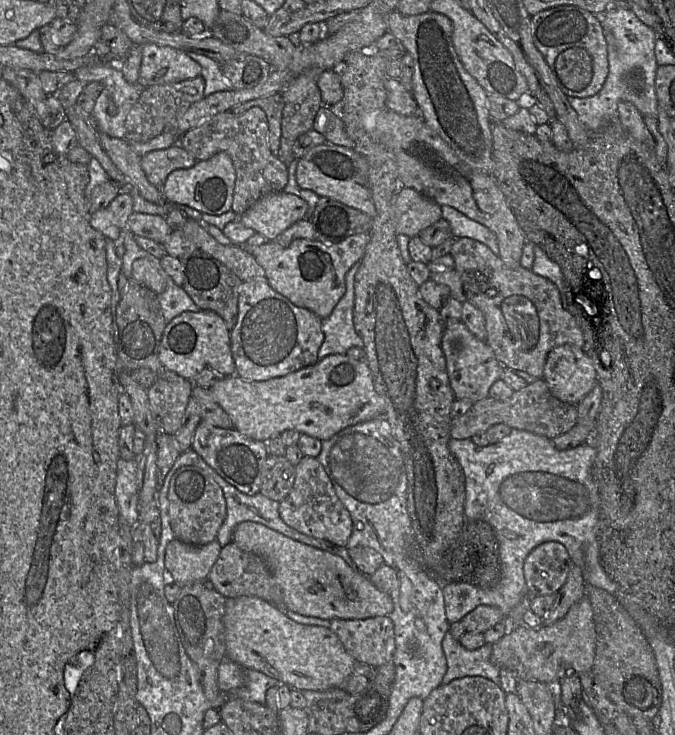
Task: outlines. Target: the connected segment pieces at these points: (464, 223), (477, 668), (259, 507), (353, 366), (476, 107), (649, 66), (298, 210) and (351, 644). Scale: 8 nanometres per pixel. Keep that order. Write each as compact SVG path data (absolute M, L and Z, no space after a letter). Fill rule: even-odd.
M441 206L441 209L442 218L448 222L455 239L469 238L478 241L487 246L494 255L499 256L498 242L490 229L450 206Z
M450 632L442 640L442 649L447 661L447 670L441 685L467 676L479 676L500 685L500 668L491 660L491 644L484 644L475 650L468 650L454 639Z
M213 469L212 474L210 472L207 472L207 475L209 475L220 486L226 499L227 515L226 515L223 525L218 531L217 538L216 538L222 547L232 542L232 534L235 527L238 524L245 521L251 521L251 522L263 524L266 527L272 530L278 531L282 533L283 535L285 535L286 537L289 537L293 540L299 541L309 546L313 546L318 549L328 551L329 553L332 553L333 555L337 555L341 557L342 559L344 559L345 562L350 567L357 570L354 562L352 561L352 559L350 558L350 555L348 554L348 549L346 547L339 547L339 546L333 545L327 540L321 540L321 539L316 539L316 538L307 536L289 527L280 517L278 502L265 497L261 493L258 493L256 495L247 495L245 493L242 493L233 485L228 483L225 479L223 479L214 469Z
M346 354L329 355L312 366L266 381L225 377L211 392L230 416L234 429L264 443L287 430L326 441L348 427L385 414L385 401L375 389L368 363Z
M397 10L386 18L388 32L397 38L400 45L413 60L411 95L418 107L418 116L473 170L492 175L492 119L488 110L487 92L463 67L452 42L453 24L439 13L426 12L414 16L404 16Z
M614 6L600 16L608 48L609 72L601 90L587 98L568 97L571 107L587 131L604 130L619 125L618 103L631 102L643 116L656 118L659 110L655 93L655 78L658 68L655 57L655 40L658 34L644 24L629 7ZM641 69L642 81L631 79L630 72Z
M272 193L263 196L239 220L267 241L276 239L291 225L307 218L307 203L294 195Z
M378 616L361 620L336 618L330 621L330 630L338 636L347 653L357 663L378 668L393 659L395 653L394 625L388 616Z

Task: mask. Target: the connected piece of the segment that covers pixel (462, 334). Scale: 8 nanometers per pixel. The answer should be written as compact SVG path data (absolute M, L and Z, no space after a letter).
M445 320L441 347L446 358L450 385L456 398L477 402L489 397L492 384L501 379L504 366L486 341L476 338L461 320Z

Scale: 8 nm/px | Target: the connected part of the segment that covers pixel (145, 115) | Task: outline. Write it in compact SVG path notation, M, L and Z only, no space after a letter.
M201 76L177 83L145 87L125 120L127 143L147 142L164 132L168 125L188 106L204 98L205 82Z

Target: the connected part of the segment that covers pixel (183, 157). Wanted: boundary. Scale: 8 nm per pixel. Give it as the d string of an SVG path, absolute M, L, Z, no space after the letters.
M179 144L168 149L150 152L141 157L140 161L148 182L160 190L171 172L189 169L196 163L197 161Z

